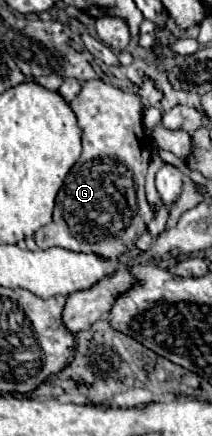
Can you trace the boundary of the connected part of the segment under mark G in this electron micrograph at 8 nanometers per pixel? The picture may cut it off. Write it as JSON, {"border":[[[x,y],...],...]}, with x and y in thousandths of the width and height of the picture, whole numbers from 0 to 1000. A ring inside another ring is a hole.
{"border":[[[439,181],[392,190],[382,213],[335,232],[335,245],[392,300],[392,351],[316,397],[307,420],[269,447],[250,507],[165,534],[165,557],[193,576],[297,567],[363,580],[448,580],[467,589],[542,599],[637,567],[637,553],[665,539],[665,502],[675,511],[703,511],[731,493],[684,452],[684,401],[712,369],[712,342],[665,278],[675,241],[656,218],[524,200],[476,181]]]}

